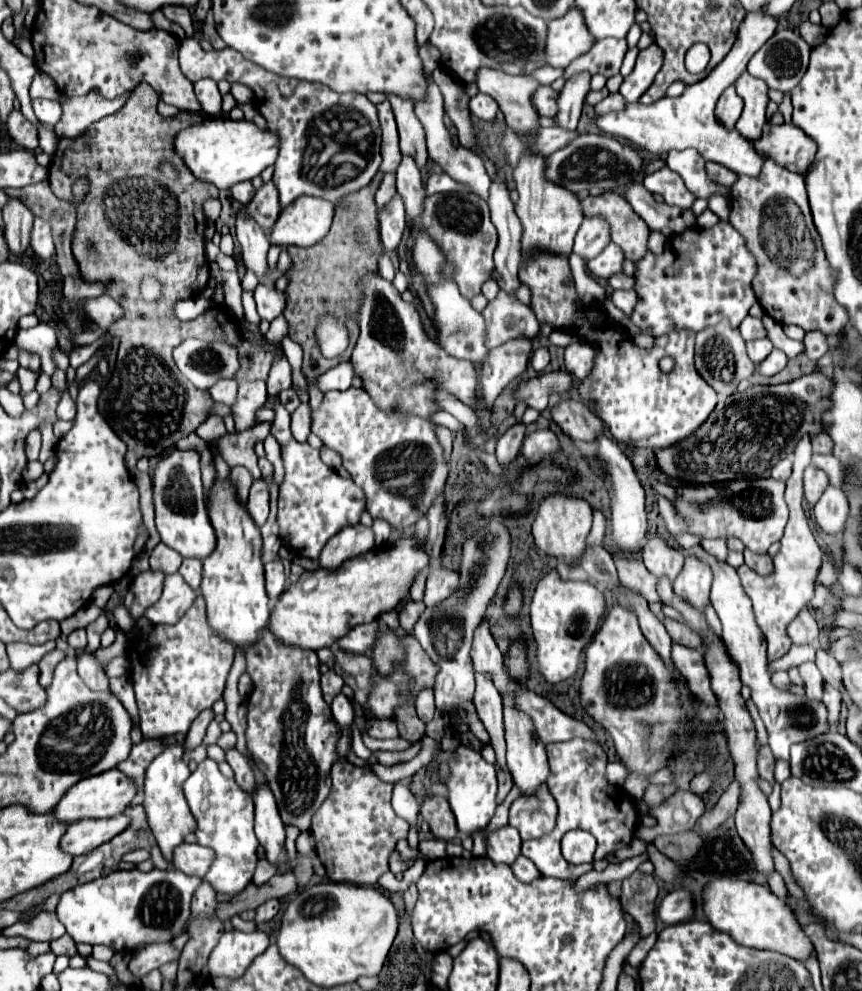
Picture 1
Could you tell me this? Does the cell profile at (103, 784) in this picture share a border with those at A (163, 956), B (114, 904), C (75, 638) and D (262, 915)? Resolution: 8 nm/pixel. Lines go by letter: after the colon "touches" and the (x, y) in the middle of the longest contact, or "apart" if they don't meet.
A: apart
B: apart
C: apart
D: apart

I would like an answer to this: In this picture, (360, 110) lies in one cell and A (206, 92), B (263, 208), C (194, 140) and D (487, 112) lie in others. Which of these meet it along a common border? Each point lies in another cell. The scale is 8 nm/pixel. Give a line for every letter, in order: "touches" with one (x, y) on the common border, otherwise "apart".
A: touches (206, 78)
B: touches (278, 192)
C: touches (278, 144)
D: apart

